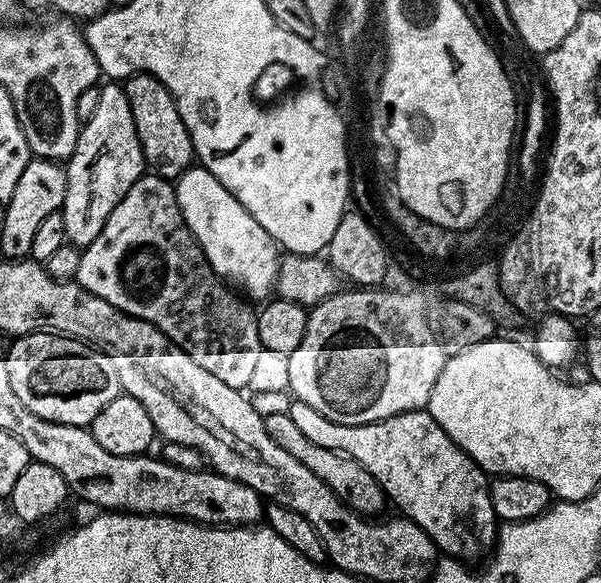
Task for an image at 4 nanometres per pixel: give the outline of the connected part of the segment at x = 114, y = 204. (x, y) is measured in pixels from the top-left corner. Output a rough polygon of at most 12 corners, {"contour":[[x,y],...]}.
{"contour":[[123,85],[66,162],[68,242],[91,244],[146,173]]}

